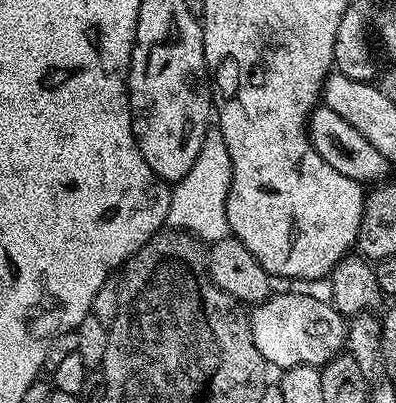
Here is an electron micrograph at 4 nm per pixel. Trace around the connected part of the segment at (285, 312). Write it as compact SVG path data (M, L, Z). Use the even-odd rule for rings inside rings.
M274 292L268 301L252 310L249 326L255 347L270 366L284 371L296 365L326 365L338 356L347 345L347 321L328 300L304 297L301 293Z

